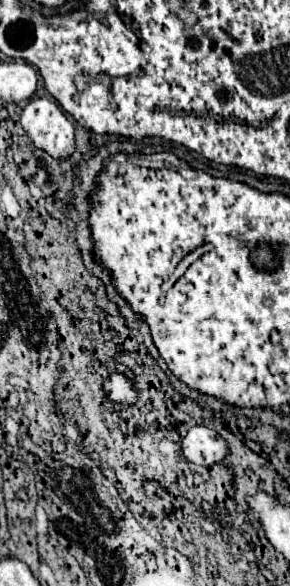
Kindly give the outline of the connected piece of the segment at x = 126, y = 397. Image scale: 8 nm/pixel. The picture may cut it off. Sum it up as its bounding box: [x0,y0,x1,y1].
[104,374,136,404]

